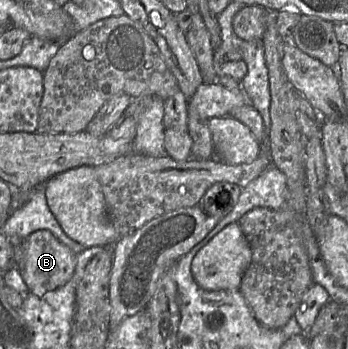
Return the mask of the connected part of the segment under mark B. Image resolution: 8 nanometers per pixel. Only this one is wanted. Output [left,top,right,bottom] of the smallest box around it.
[19,230,77,296]

